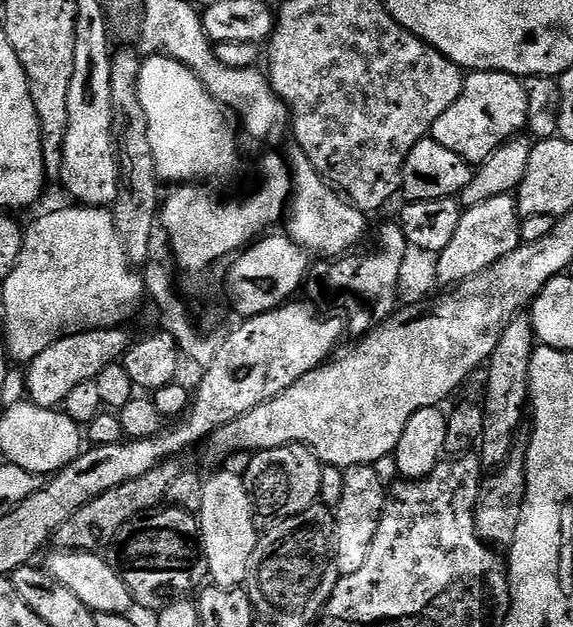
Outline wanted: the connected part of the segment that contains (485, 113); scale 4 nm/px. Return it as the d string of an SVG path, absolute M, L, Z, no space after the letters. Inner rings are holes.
M471 71L463 79L460 98L436 118L432 138L452 154L460 154L471 166L477 166L506 141L515 139L521 133L518 131L526 128L527 118L526 85L519 77L507 72Z

